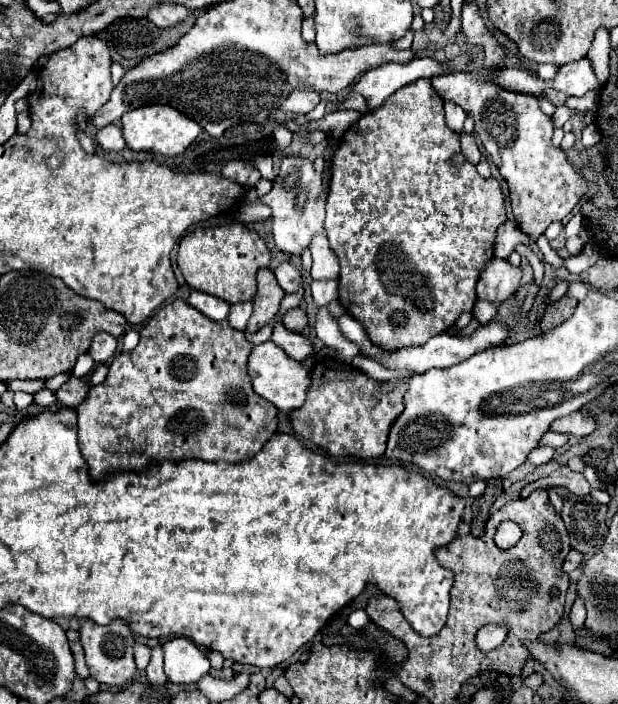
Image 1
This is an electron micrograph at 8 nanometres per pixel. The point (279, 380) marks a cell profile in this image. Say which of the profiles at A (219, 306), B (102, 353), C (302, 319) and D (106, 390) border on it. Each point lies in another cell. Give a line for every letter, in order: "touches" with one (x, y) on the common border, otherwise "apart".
A: apart
B: apart
C: apart
D: touches (252, 386)

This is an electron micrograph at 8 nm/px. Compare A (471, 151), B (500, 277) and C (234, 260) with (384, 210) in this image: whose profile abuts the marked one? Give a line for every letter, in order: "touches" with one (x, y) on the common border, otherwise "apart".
A: touches (459, 142)
B: touches (477, 278)
C: apart

